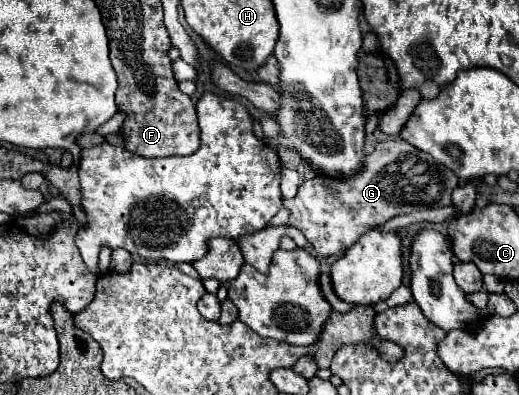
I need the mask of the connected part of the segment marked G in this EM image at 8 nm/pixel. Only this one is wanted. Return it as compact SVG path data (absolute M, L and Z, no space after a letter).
M385 140L375 146L371 154L367 154L363 166L357 174L351 178L331 178L331 176L315 176L311 180L305 180L299 186L299 192L291 200L283 200L283 206L289 210L287 226L295 226L303 236L313 244L315 252L321 256L335 256L345 252L361 234L365 234L369 228L375 228L379 224L385 224L387 220L409 214L413 210L427 210L435 206L449 206L451 204L451 192L455 190L459 178L453 170L443 168L437 164L429 154L417 150L415 146L407 144L405 140Z

